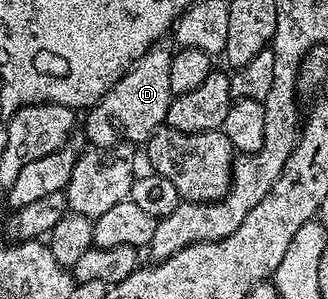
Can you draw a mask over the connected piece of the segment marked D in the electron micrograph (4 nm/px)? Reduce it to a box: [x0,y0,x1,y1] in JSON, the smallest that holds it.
[82,38,174,149]

